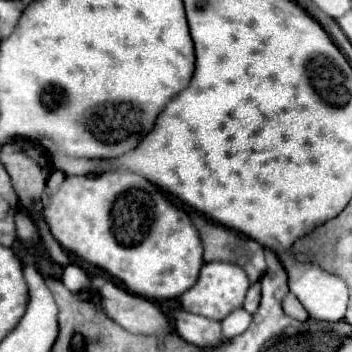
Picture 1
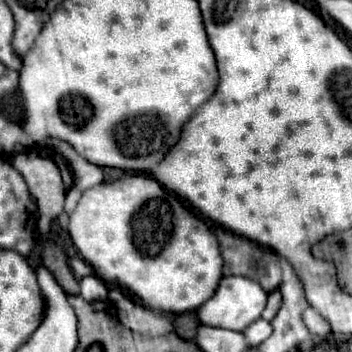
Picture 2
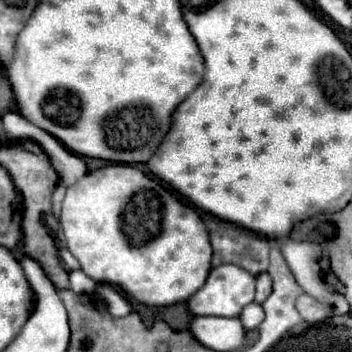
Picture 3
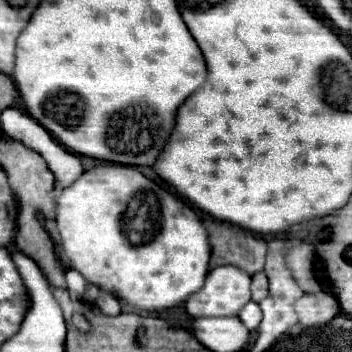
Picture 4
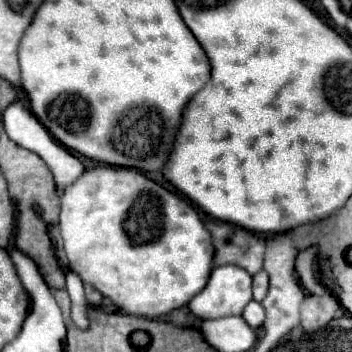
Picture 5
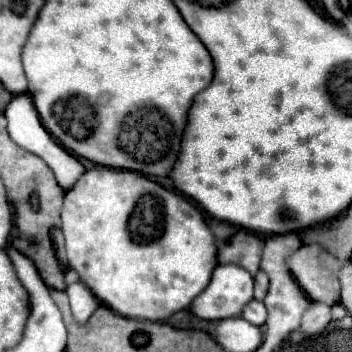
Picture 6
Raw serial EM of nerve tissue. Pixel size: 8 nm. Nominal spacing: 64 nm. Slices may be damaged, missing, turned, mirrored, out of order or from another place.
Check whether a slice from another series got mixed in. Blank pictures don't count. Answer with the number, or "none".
none

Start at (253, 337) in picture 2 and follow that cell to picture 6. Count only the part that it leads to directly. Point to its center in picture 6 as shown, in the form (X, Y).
(255, 313)

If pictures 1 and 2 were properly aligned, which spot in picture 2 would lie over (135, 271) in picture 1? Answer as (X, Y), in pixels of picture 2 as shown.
(151, 282)

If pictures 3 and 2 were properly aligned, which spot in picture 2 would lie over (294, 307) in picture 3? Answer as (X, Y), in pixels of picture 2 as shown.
(305, 322)

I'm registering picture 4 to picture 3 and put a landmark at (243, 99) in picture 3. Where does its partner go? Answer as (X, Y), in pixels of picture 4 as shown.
(241, 100)

